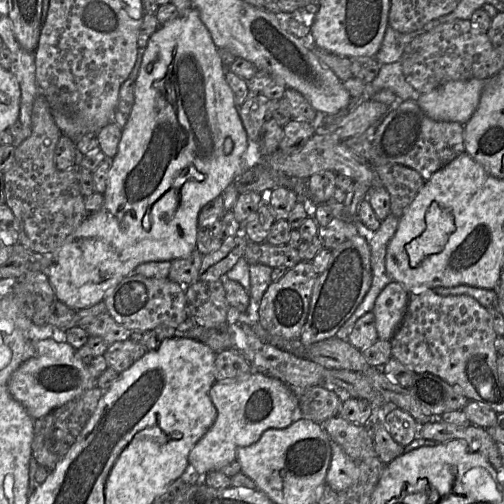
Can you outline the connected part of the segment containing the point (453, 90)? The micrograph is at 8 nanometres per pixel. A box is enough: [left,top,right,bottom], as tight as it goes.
[416,80,485,125]

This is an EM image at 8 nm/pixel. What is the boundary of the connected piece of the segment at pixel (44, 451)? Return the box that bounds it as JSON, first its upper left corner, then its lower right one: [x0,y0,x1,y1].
[32,385,104,470]

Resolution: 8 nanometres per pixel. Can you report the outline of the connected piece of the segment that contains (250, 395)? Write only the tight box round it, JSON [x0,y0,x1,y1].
[188,372,302,476]

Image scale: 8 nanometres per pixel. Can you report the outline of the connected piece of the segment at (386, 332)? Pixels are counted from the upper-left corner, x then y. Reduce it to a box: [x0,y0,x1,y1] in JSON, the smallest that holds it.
[373,280,411,341]

